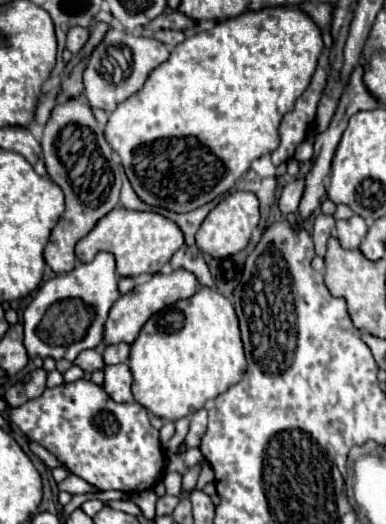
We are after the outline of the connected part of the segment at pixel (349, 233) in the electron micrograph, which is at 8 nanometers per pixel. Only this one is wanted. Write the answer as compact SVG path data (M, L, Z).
M357 214L349 220L337 220L337 240L343 248L359 248L367 234L367 224Z

